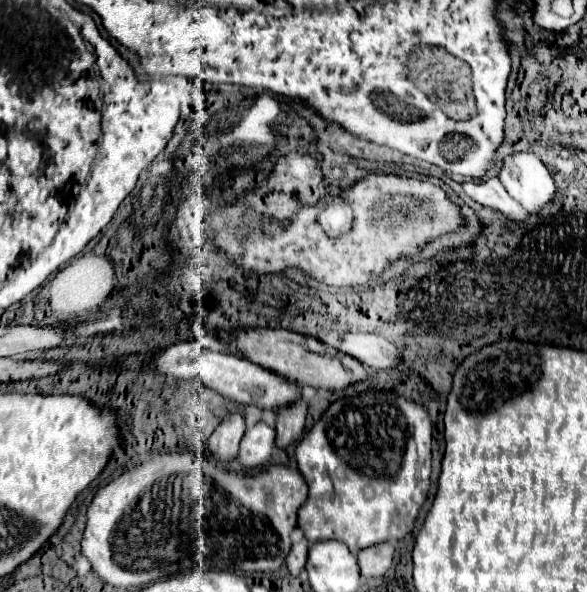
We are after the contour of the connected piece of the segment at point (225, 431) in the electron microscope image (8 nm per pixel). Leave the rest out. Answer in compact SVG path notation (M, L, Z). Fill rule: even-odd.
M229 414L209 438L209 452L227 464L237 458L239 442L245 434L245 418L241 414Z

